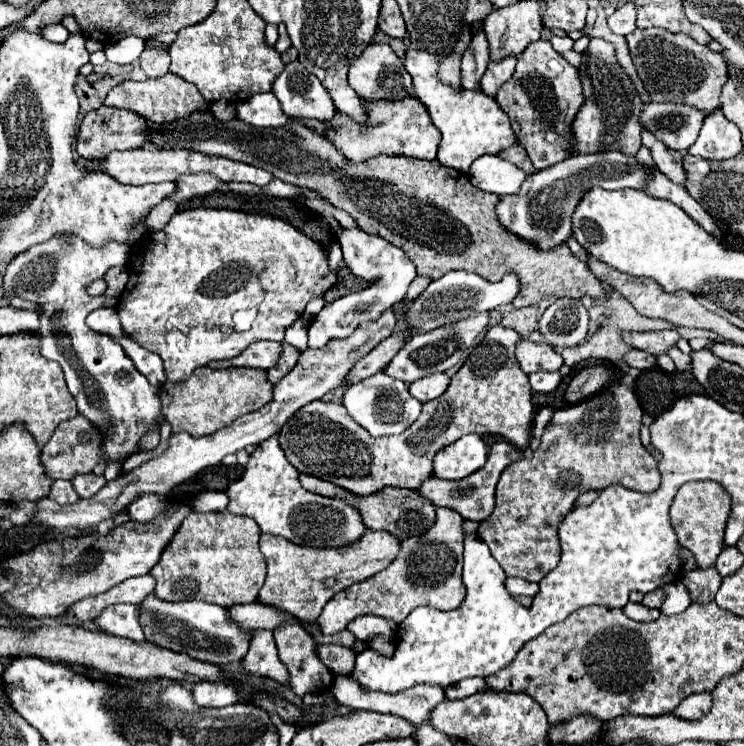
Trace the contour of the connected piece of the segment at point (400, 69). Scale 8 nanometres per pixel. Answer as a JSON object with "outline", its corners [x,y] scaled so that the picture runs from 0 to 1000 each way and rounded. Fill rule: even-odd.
{"outline":[[[495,59],[495,64],[481,75],[481,80],[473,83],[468,94],[468,113],[489,137],[505,137],[505,134],[530,137],[551,129],[554,105],[546,97],[543,83],[530,72],[530,67],[522,59]]]}

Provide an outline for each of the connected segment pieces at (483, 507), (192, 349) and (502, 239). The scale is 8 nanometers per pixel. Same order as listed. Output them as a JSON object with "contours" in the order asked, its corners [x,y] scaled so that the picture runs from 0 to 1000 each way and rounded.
{"contours":[[[[680,590],[672,591],[661,597],[659,609],[656,609],[656,619],[642,633],[637,633],[621,643],[613,643],[613,646],[602,646],[602,643],[578,638],[578,643],[573,643],[573,649],[567,649],[567,654],[562,660],[567,665],[573,665],[575,670],[581,670],[583,678],[602,678],[602,681],[610,681],[616,689],[621,689],[626,697],[648,700],[664,684],[664,657],[667,657],[672,635],[677,633],[677,627],[683,627],[694,617],[702,617],[702,603],[694,601],[691,595],[683,595]]],[[[280,279],[237,284],[220,308],[196,311],[177,330],[169,359],[175,365],[175,375],[164,391],[164,402],[159,405],[161,432],[177,456],[183,456],[196,469],[210,472],[220,483],[223,504],[231,512],[250,509],[266,491],[277,491],[282,483],[309,483],[309,480],[325,475],[331,469],[331,464],[339,458],[347,458],[347,456],[379,458],[384,440],[392,437],[406,424],[411,408],[425,397],[435,397],[454,378],[452,362],[446,362],[441,354],[441,338],[427,324],[422,324],[419,319],[401,311],[392,300],[387,300],[376,292],[363,292],[363,290],[344,290],[344,287],[328,287],[328,284],[315,284],[315,282],[280,282]]],[[[266,147],[258,150],[253,158],[239,158],[234,164],[220,164],[220,166],[202,166],[196,174],[196,190],[204,190],[210,198],[247,198],[247,201],[261,201],[282,209],[301,209],[309,214],[320,214],[336,223],[347,223],[368,233],[374,241],[395,247],[395,249],[411,249],[422,252],[425,257],[433,260],[433,265],[444,268],[452,279],[468,284],[481,295],[481,303],[495,311],[495,314],[508,314],[527,324],[530,330],[540,332],[548,346],[556,351],[562,359],[562,367],[573,367],[581,375],[597,370],[605,362],[626,362],[626,365],[640,365],[656,375],[672,375],[683,362],[696,365],[702,375],[699,397],[691,399],[694,413],[715,410],[726,405],[728,399],[737,397],[763,397],[763,399],[780,399],[780,397],[793,397],[793,399],[812,399],[812,386],[809,378],[796,367],[796,362],[774,346],[761,327],[753,332],[745,332],[739,338],[723,338],[723,332],[712,332],[712,327],[702,327],[702,322],[694,322],[694,316],[685,316],[672,300],[669,292],[664,290],[664,273],[669,271],[667,260],[651,257],[640,252],[629,233],[621,233],[610,225],[599,225],[589,220],[589,214],[565,214],[565,212],[548,212],[548,209],[519,209],[508,206],[497,214],[489,217],[473,217],[465,209],[454,204],[454,198],[433,180],[425,174],[387,161],[379,172],[344,172],[339,166],[325,164],[323,158],[312,161],[290,161],[282,150]]]]}

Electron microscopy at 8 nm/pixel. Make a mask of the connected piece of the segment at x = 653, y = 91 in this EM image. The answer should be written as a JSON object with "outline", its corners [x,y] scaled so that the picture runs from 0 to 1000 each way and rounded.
{"outline":[[[890,38],[852,40],[841,54],[855,97],[866,110],[874,134],[925,139],[944,147],[946,155],[954,155],[954,150],[962,147],[960,139],[968,139],[968,118],[970,110],[976,110],[976,83],[968,70],[957,70],[925,48],[903,46]]]}

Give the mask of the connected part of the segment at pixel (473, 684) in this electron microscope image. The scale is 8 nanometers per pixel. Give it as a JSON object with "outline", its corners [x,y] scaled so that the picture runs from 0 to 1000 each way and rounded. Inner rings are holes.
{"outline":[[[626,909],[616,917],[608,917],[599,922],[599,936],[610,938],[610,936],[629,936],[632,930],[640,930],[645,925],[656,922],[653,920],[653,909]]]}

